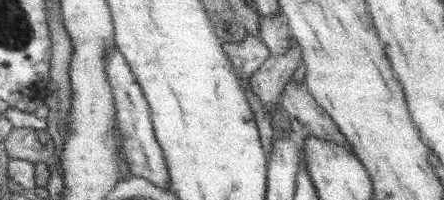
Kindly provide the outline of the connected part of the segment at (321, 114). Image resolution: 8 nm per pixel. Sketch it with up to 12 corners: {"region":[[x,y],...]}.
{"region":[[291,79],[282,105],[297,139],[315,135],[353,151],[334,118]]}

